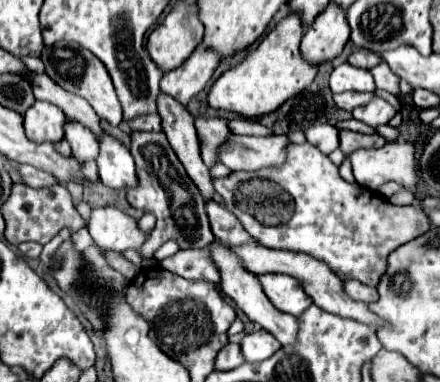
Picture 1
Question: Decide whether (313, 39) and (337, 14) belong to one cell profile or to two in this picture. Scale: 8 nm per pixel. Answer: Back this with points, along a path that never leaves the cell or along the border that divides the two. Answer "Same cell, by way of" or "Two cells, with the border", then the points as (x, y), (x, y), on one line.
Same cell, by way of (331, 34)

